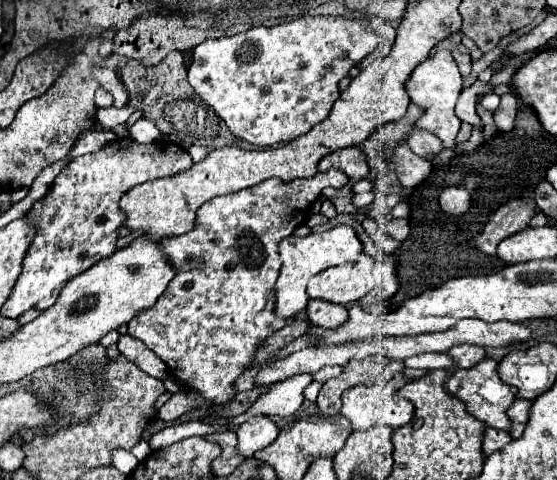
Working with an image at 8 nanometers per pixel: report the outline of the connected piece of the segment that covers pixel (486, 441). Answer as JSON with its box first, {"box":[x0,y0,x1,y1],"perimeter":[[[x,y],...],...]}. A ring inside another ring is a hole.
{"box":[482,429,510,455],"perimeter":[[[484,429],[484,439],[482,439],[482,451],[484,455],[490,455],[494,451],[500,451],[502,447],[506,447],[510,443],[510,435],[508,431],[500,431],[500,429]]]}

